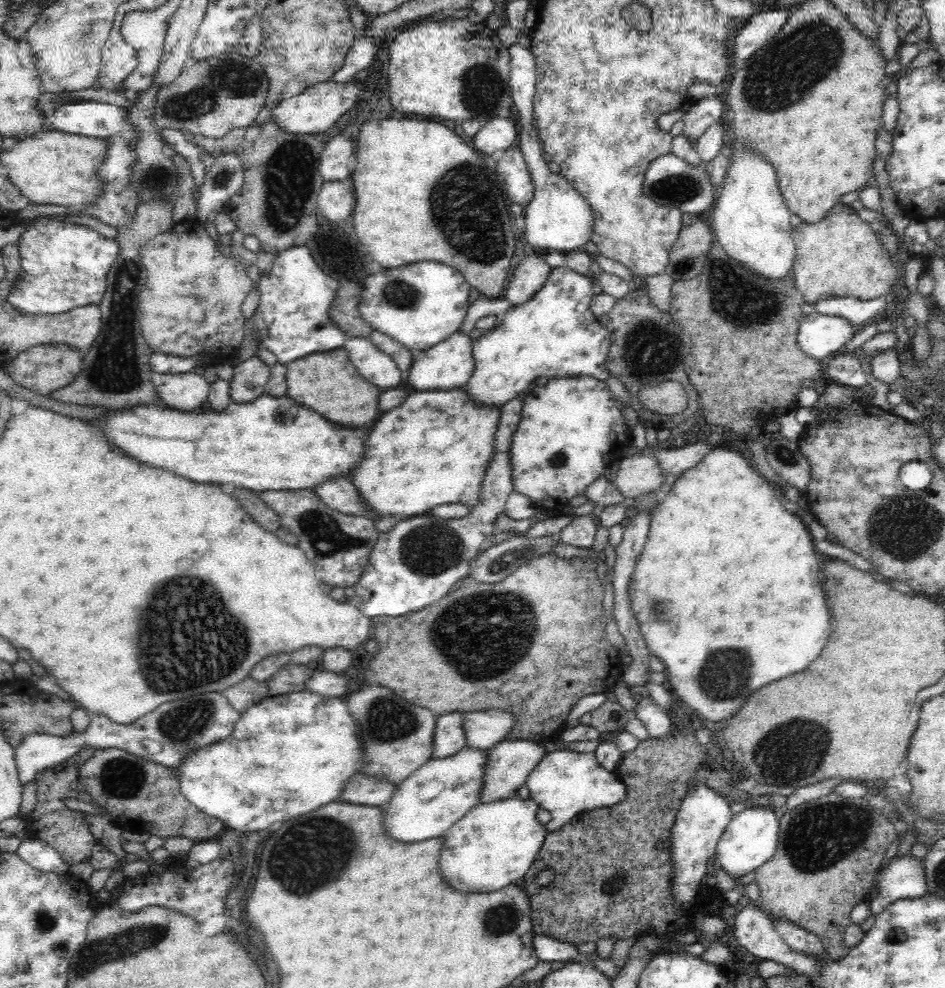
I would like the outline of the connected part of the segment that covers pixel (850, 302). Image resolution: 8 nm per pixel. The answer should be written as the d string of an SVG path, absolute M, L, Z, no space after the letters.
M887 296L873 300L858 300L852 297L834 297L818 300L815 311L818 314L834 315L846 318L856 330L873 323L878 318L888 303Z

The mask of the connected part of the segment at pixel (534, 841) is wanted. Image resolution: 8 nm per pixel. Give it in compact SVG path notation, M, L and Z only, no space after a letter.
M515 797L496 800L490 804L480 804L462 820L458 820L444 832L442 852L438 867L443 879L450 882L454 888L464 892L490 892L505 887L510 883L517 883L529 871L540 847L548 833L545 825L536 819L539 807L531 799L520 800Z

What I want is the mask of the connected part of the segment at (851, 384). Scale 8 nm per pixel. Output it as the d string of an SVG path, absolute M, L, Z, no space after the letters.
M852 351L836 353L828 362L828 376L836 385L844 388L867 387L866 374Z

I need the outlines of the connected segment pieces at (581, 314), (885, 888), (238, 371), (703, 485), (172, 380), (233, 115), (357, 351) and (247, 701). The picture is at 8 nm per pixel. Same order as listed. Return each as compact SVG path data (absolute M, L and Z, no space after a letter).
M568 266L552 268L549 278L544 280L542 288L528 298L528 302L511 305L510 310L502 314L502 324L494 332L484 333L473 341L474 374L463 388L471 395L475 403L483 407L504 407L516 398L524 388L528 388L537 378L554 380L555 377L592 376L608 384L610 372L605 367L610 348L610 330L605 328L599 317L591 310L594 298L594 277L572 271Z
M908 851L907 853L890 857L887 863L880 863L880 870L878 870L878 874L870 888L874 892L868 892L866 900L864 900L864 902L867 901L872 916L876 916L895 900L913 899L926 894L927 875L926 867L922 864L923 861L924 857L914 856Z
M258 355L240 361L233 366L233 380L229 384L229 396L233 404L247 404L265 395L271 366Z
M715 448L699 460L698 464L679 474L670 490L649 516L647 542L636 562L628 586L630 604L644 637L645 646L648 646L653 654L664 662L665 674L670 678L670 684L677 690L683 701L695 709L705 723L715 730L724 723L724 720L729 719L754 691L808 666L820 654L820 650L824 648L830 636L830 612L826 608L826 595L821 579L818 578L823 566L816 556L817 551L814 552L812 536L798 520L798 516L790 514L780 504L772 483L752 467L740 453L730 449Z
M193 373L158 374L150 376L154 388L168 408L192 411L207 406L210 383Z
M233 51L229 56L212 57L198 62L158 90L154 108L161 128L190 130L208 138L222 138L234 128L253 125L268 98L269 78L256 60Z
M346 338L342 347L368 382L388 390L398 386L398 382L402 380L402 371L390 355L378 349L369 339Z
M249 676L244 680L222 690L230 706L241 715L252 705L262 702L267 697L267 688L263 682L256 682Z

